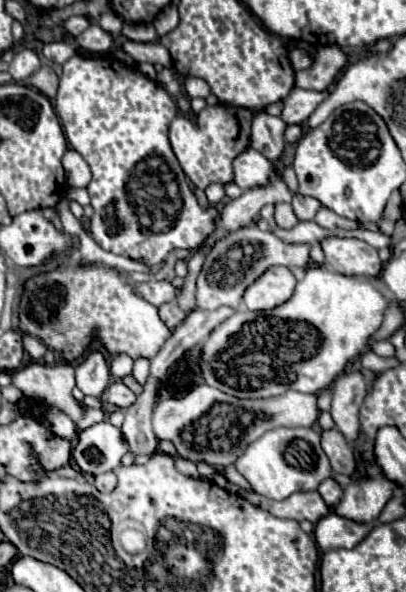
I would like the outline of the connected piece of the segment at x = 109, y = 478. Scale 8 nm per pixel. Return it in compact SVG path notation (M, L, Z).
M103 473L103 475L95 477L95 487L97 487L99 491L103 491L103 493L113 491L115 485L117 485L117 477L115 477L115 473Z

